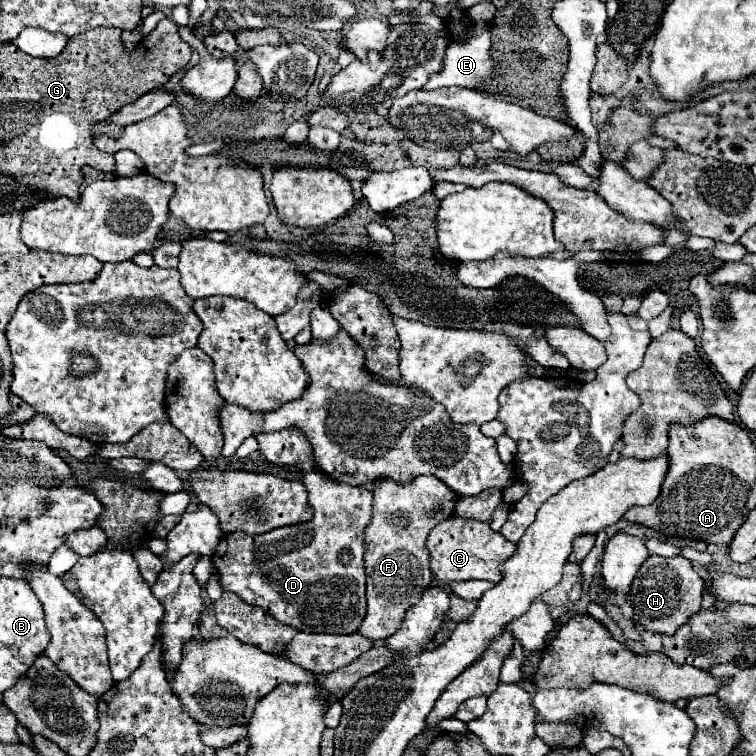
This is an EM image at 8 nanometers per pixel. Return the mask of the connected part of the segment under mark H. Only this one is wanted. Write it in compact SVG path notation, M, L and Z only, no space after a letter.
M648 556L630 586L630 600L634 608L632 620L638 622L648 632L670 636L690 616L700 612L702 594L704 594L704 580L692 568L690 560L686 560L684 556L670 556L670 558Z

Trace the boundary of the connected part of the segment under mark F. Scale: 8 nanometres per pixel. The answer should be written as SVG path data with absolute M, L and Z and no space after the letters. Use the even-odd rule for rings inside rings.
M420 476L408 486L396 484L390 478L380 478L374 486L374 518L366 528L364 552L368 612L360 626L360 634L378 642L398 630L406 610L422 596L424 588L432 584L426 538L436 524L448 520L454 514L458 496L452 494L444 482L432 476ZM394 512L404 512L410 518L410 526L396 526L390 520Z

